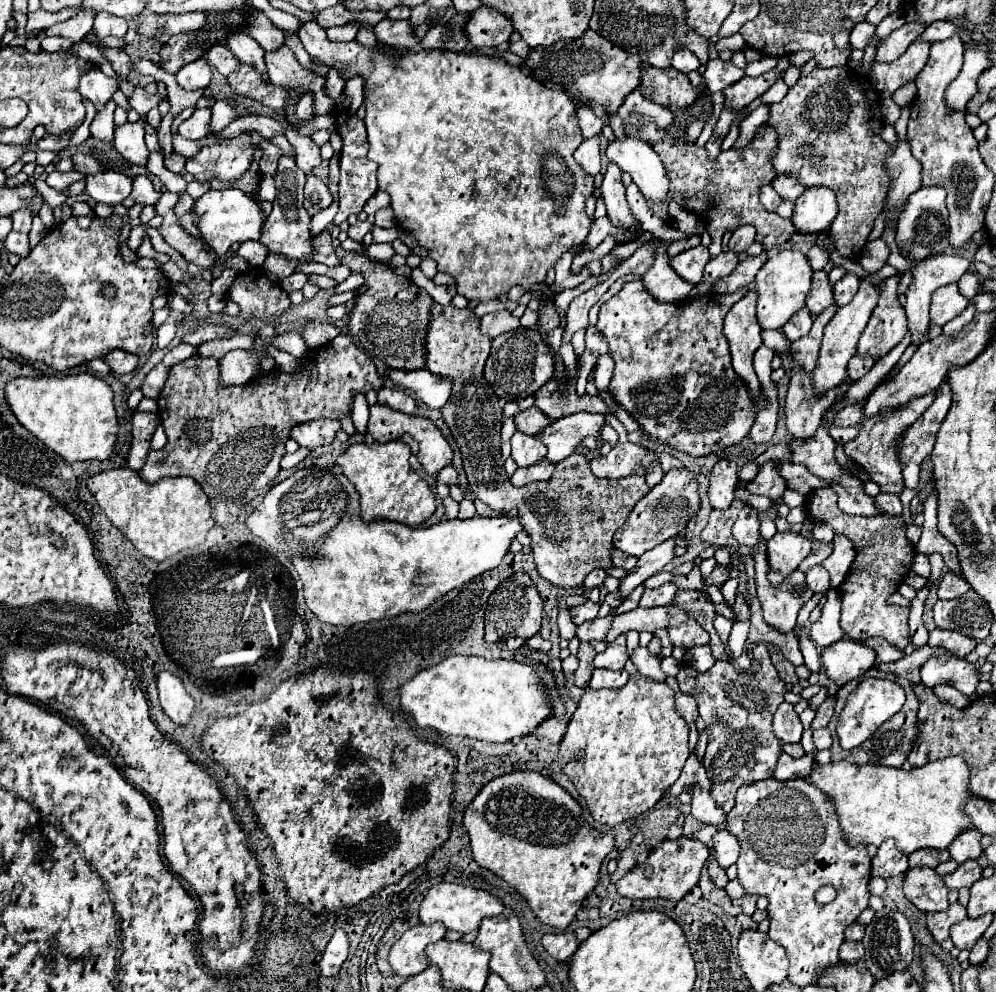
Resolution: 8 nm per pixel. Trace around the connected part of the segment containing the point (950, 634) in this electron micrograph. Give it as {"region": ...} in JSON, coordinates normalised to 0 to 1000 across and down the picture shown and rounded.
{"region":[[[939,634],[933,638],[933,650],[935,652],[947,652],[953,658],[957,658],[963,664],[969,664],[971,658],[975,658],[981,650],[979,644],[969,642],[961,636],[947,636],[947,634]]]}

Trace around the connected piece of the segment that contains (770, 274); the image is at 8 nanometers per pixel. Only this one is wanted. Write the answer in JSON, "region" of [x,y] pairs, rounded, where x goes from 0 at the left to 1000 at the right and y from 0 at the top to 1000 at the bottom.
{"region":[[[786,251],[770,261],[758,279],[758,293],[762,297],[760,322],[766,332],[784,332],[808,307],[808,299],[814,289],[814,277],[816,271],[804,253]]]}

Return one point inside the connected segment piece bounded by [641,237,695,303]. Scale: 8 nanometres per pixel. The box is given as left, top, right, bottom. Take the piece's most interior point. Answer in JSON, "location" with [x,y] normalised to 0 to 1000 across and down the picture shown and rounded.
{"location":[663,282]}

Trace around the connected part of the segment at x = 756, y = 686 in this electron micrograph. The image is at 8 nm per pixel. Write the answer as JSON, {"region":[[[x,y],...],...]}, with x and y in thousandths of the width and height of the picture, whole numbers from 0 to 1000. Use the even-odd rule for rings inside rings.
{"region":[[[762,648],[756,652],[754,666],[760,666],[760,676],[742,676],[732,666],[720,666],[708,678],[698,676],[696,672],[686,672],[680,680],[684,697],[698,703],[702,709],[702,723],[710,731],[712,749],[706,763],[706,773],[714,785],[714,801],[728,820],[736,816],[742,793],[776,783],[784,761],[784,749],[774,735],[774,727],[778,715],[786,709],[788,689],[780,680],[768,650]]]}

